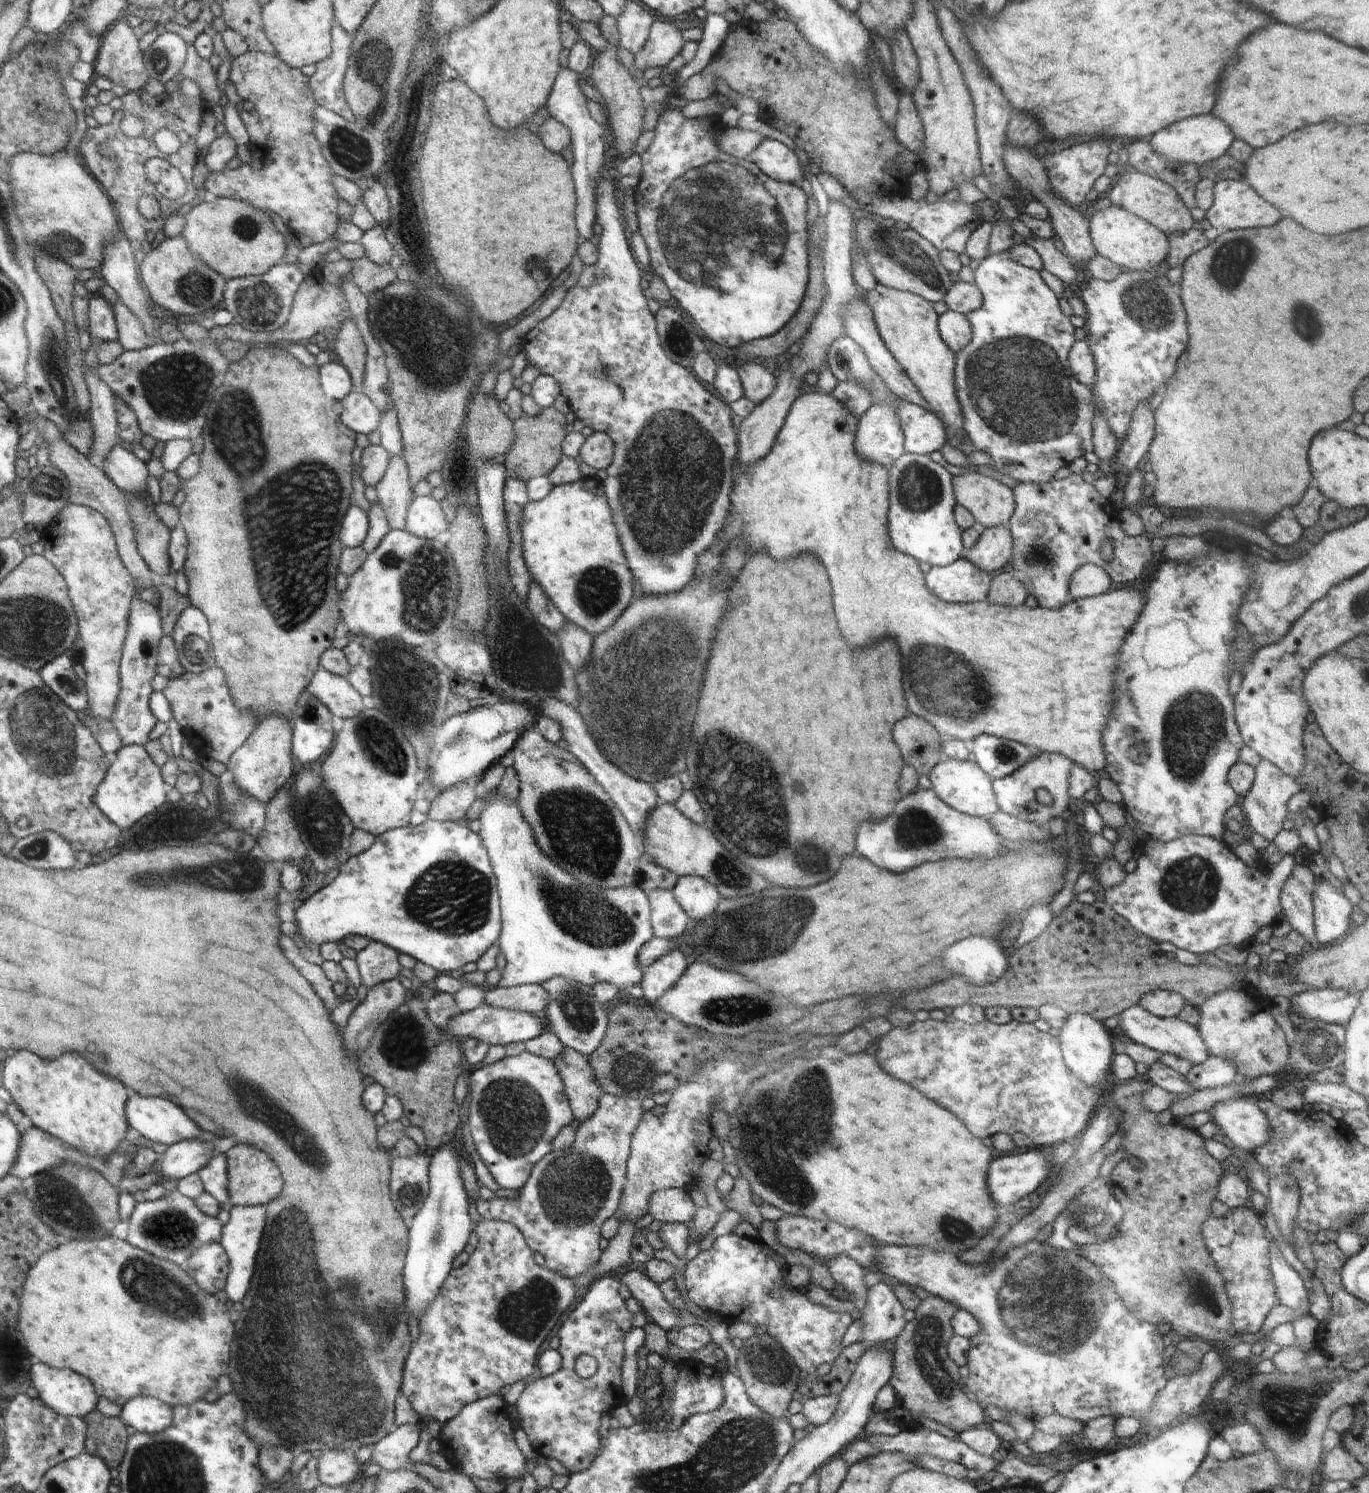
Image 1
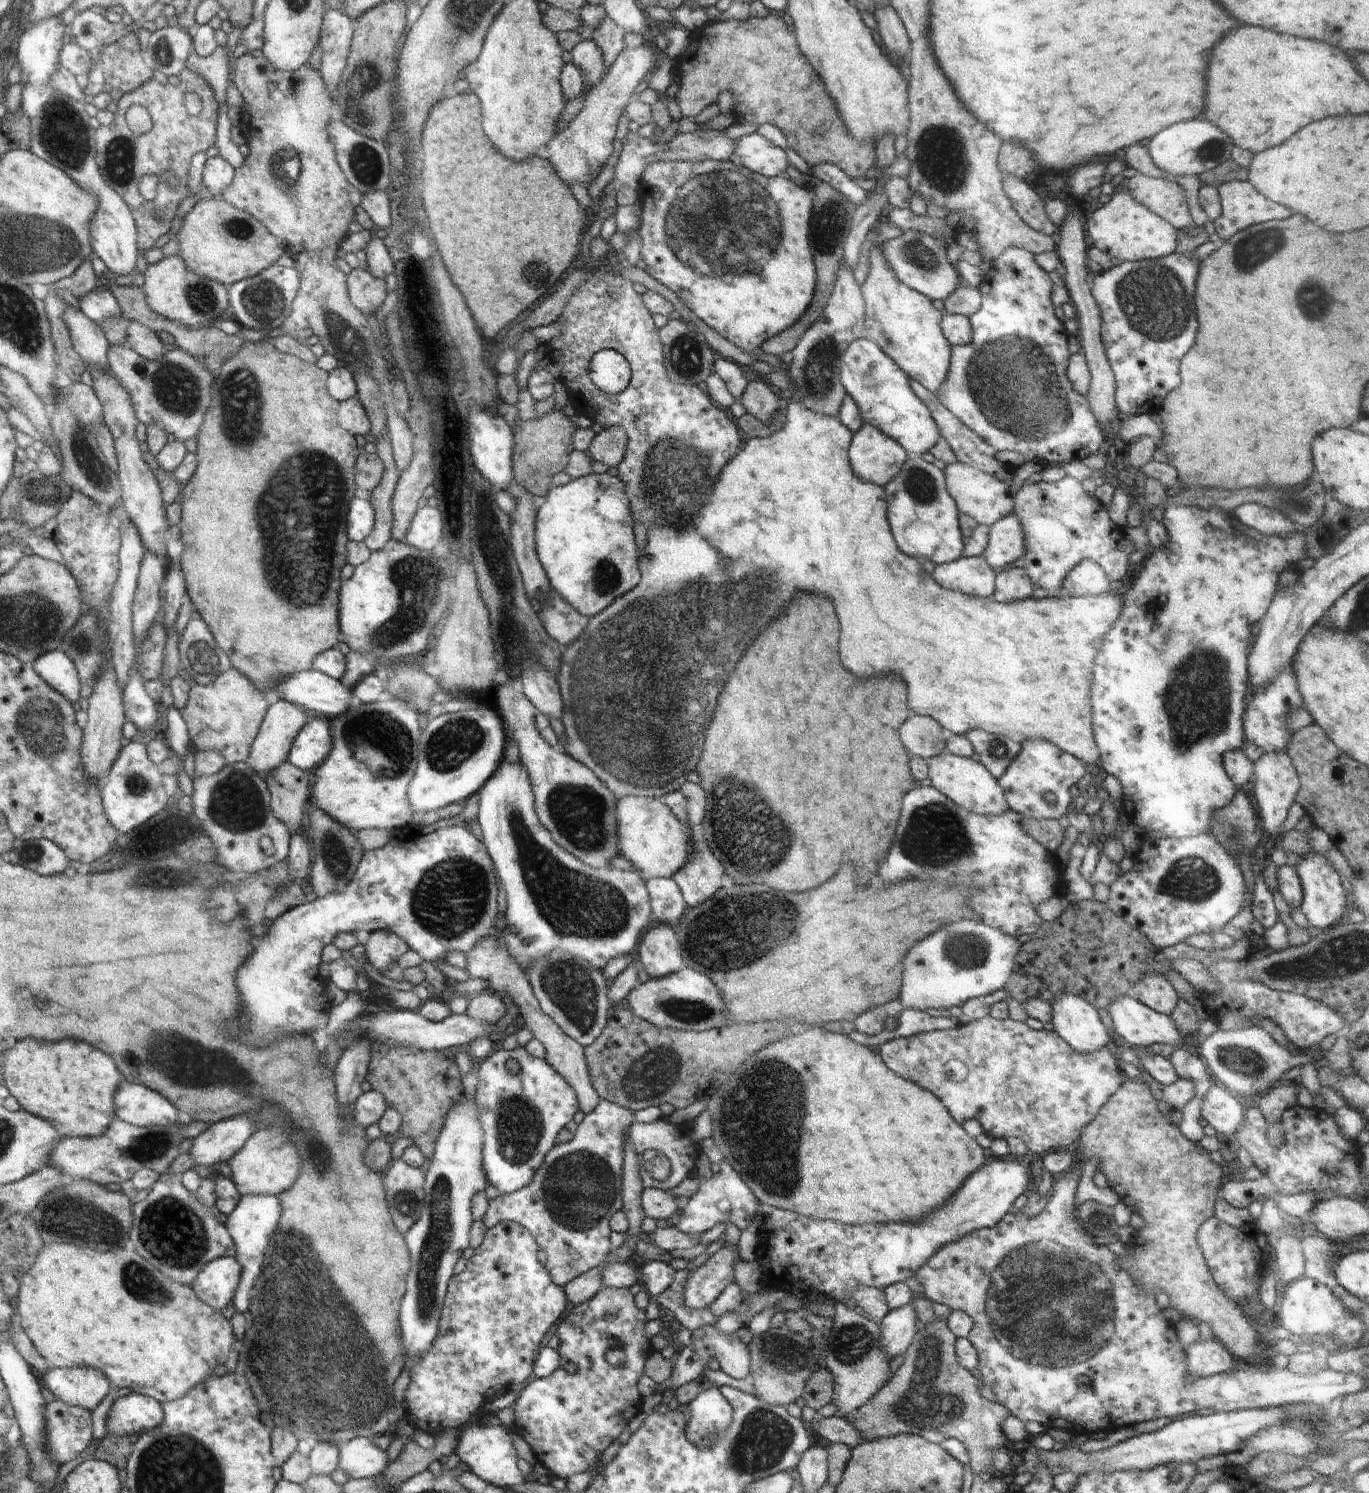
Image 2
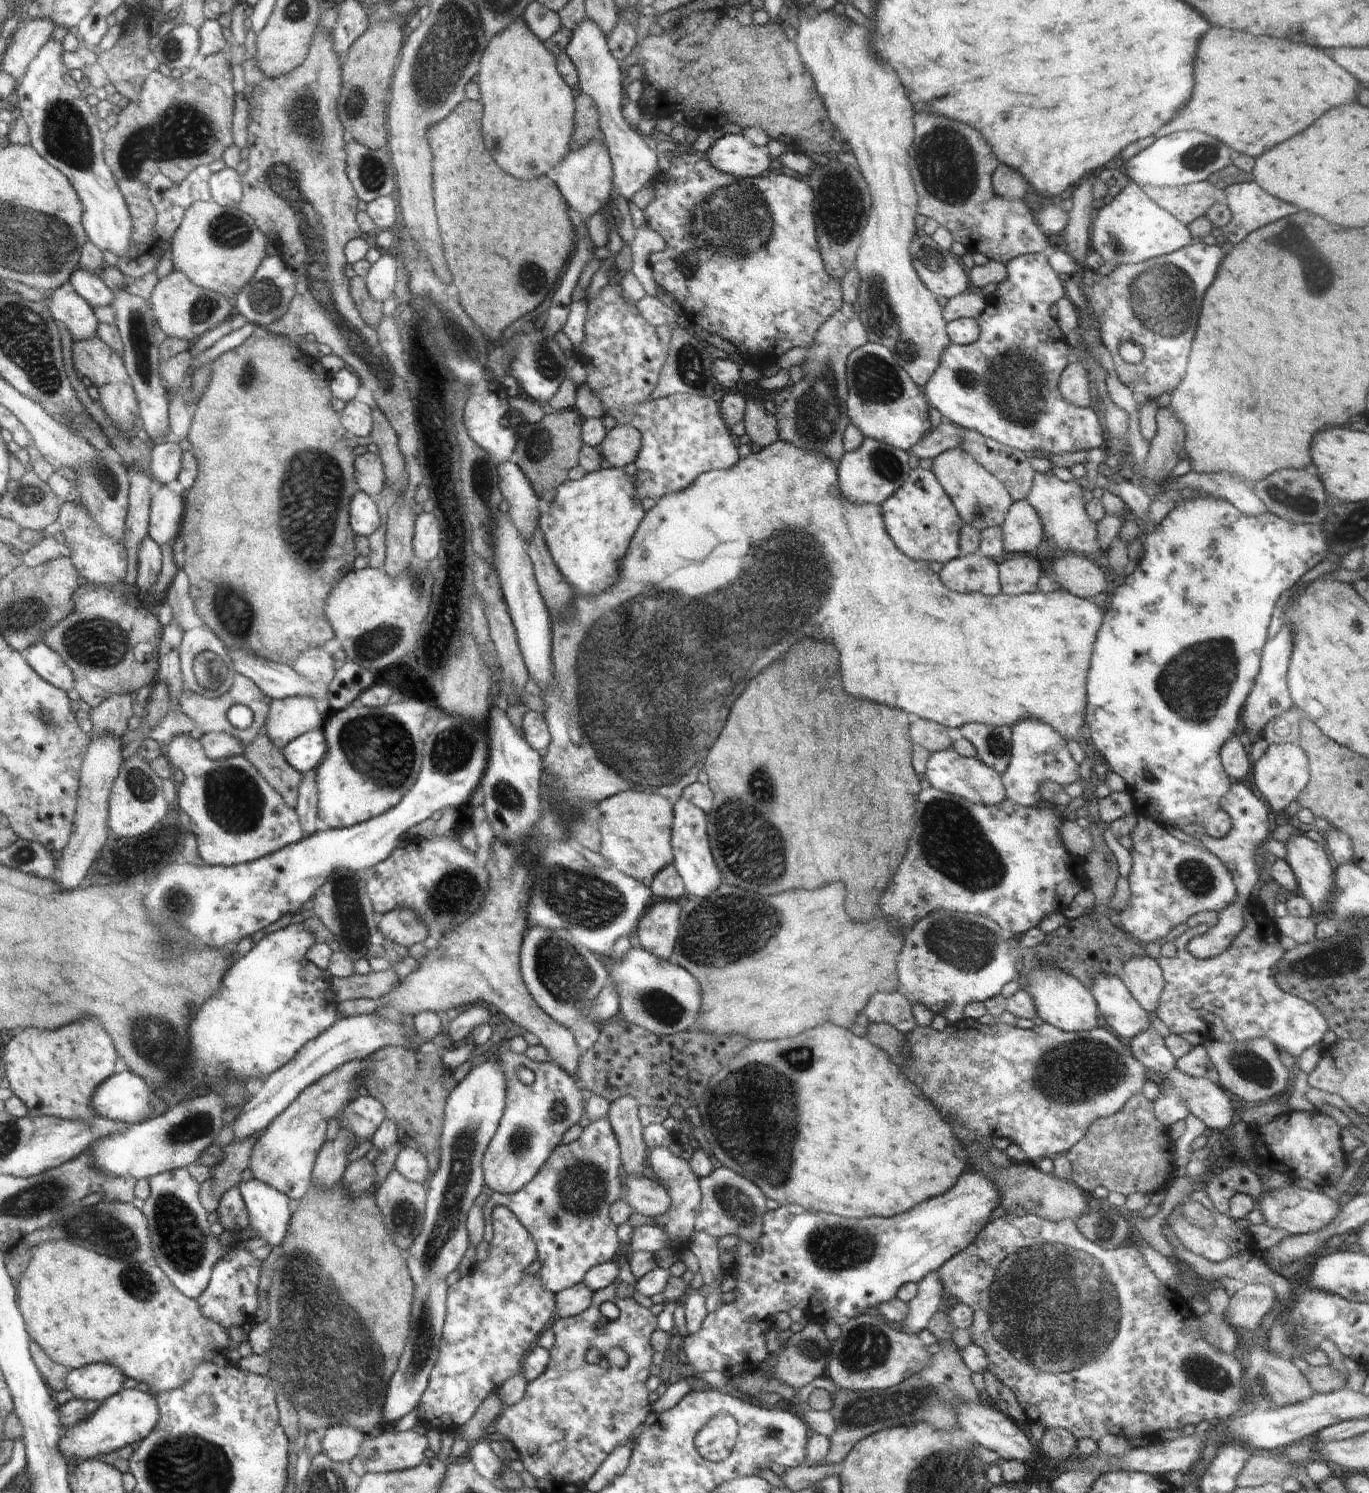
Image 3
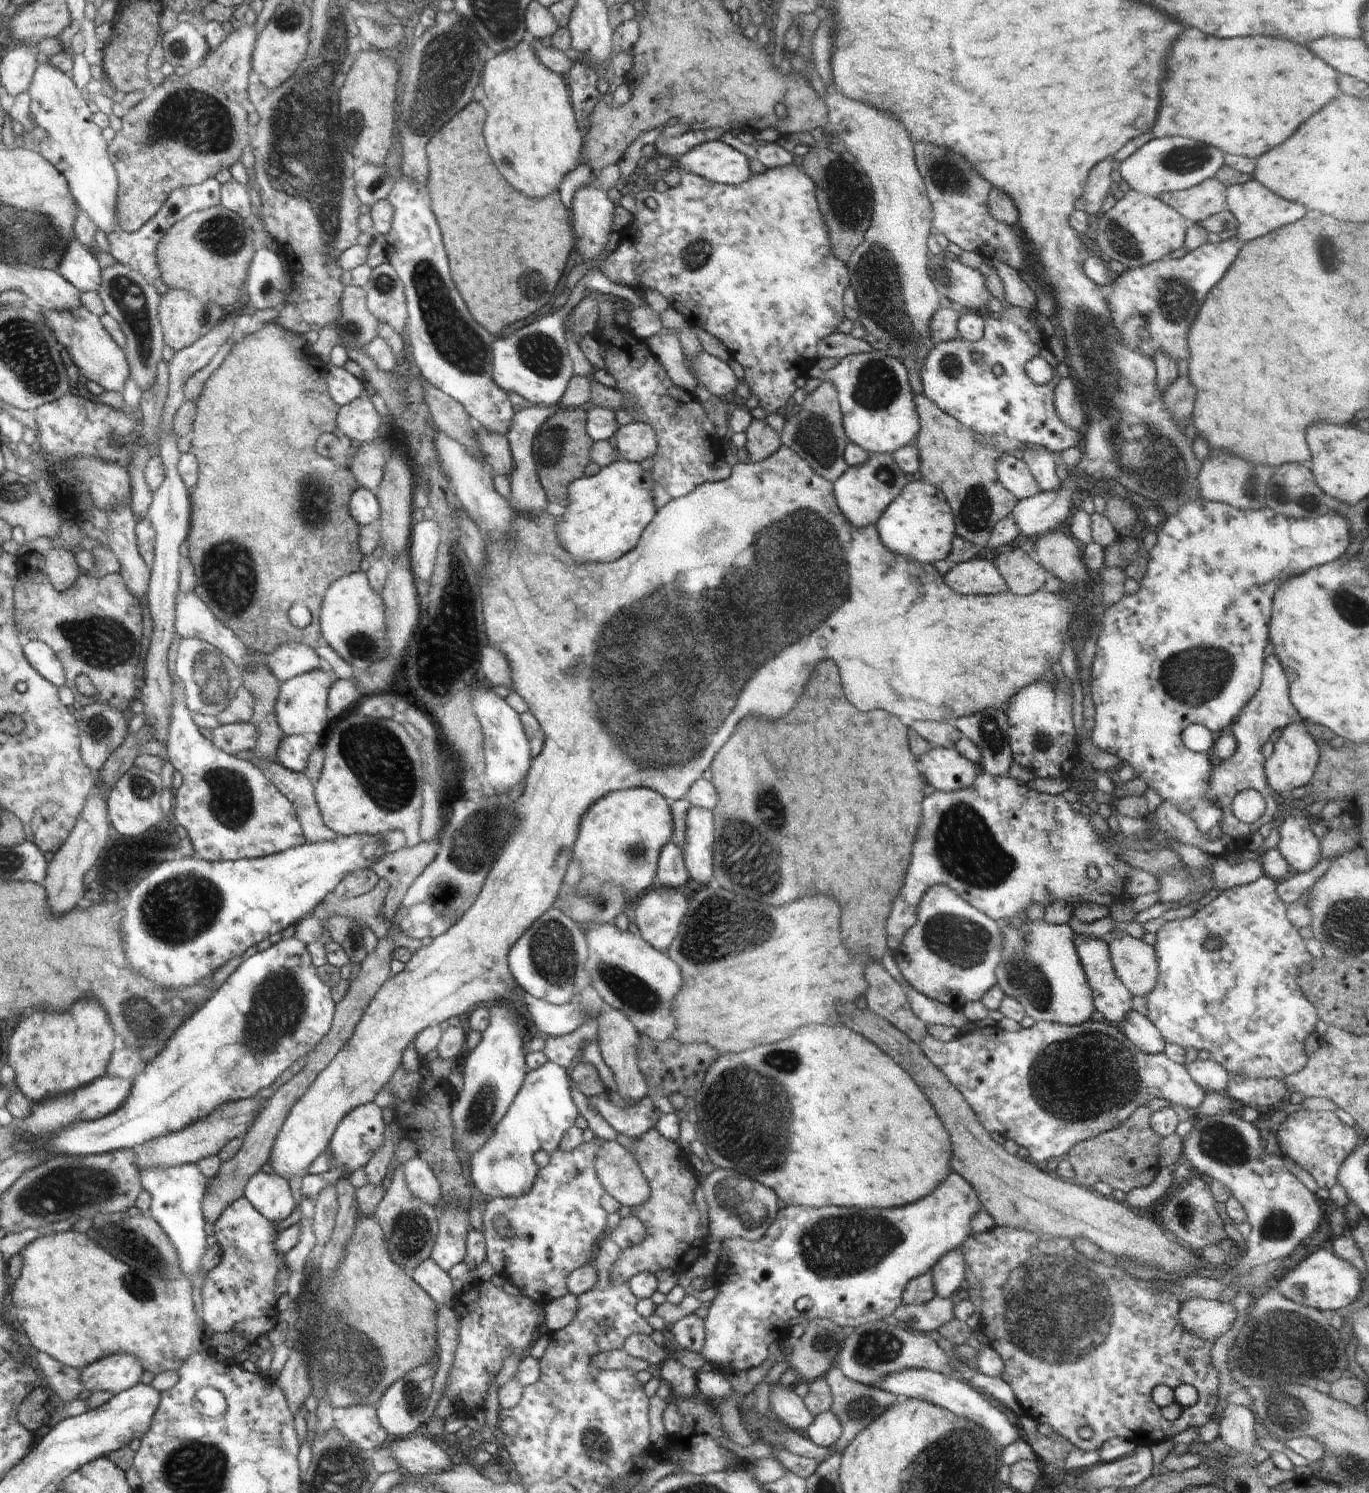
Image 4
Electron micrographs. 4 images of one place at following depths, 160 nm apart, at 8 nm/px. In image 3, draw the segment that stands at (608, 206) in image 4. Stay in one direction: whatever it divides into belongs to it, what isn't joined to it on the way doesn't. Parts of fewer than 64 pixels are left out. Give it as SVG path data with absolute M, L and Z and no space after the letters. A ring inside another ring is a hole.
M595 139L582 149L569 150L563 161L552 170L550 178L559 186L559 190L563 191L568 204L574 210L578 210L586 222L593 214L604 210L607 206L608 198L612 194L612 165L605 142Z

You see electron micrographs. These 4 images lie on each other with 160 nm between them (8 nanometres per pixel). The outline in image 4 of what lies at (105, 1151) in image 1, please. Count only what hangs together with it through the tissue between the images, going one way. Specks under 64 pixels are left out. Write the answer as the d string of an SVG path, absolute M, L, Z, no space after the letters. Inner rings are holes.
M80 998L74 1002L72 1008L62 1012L34 1012L26 1020L18 1024L10 1038L10 1066L16 1074L15 1088L20 1090L32 1104L47 1101L54 1097L60 1098L63 1094L72 1093L79 1086L90 1084L92 1081L104 1076L107 1072L106 1064L114 1050L114 1030L104 1008L94 998Z

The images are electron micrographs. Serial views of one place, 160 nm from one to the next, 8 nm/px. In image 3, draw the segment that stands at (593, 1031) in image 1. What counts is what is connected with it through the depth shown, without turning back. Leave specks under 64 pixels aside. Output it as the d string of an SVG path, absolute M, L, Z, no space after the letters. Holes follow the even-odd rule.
M534 925L523 937L519 967L527 989L539 1006L573 1032L581 1052L591 1049L597 1043L601 1026L590 1021L583 1010L609 984L602 958L580 944L567 930L548 930Z

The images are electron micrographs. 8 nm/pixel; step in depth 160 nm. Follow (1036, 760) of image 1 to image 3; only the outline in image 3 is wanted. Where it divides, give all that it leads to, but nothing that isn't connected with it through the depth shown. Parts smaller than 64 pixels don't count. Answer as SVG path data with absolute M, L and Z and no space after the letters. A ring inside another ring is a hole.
M1030 717L1011 724L1012 750L1008 768L1001 774L1008 800L1025 807L1045 804L1039 793L1039 786L1045 780L1066 786L1076 782L1079 764L1072 759L1066 739L1053 729L1051 724Z

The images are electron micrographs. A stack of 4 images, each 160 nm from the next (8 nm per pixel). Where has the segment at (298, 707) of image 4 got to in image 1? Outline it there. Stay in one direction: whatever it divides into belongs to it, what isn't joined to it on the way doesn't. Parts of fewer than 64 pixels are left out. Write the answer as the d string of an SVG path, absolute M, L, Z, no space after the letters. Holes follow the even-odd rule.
M268 715L255 726L252 734L239 746L228 759L227 770L232 773L233 781L248 794L254 795L265 803L276 796L278 790L292 776L292 737L293 726L288 718Z

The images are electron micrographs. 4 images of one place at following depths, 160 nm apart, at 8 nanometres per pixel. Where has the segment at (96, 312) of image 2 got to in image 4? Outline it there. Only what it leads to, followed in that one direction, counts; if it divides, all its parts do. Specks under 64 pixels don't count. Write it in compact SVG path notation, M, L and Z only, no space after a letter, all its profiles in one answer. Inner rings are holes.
M75 236L68 241L62 258L55 268L81 293L97 292L101 281L101 269L95 252L88 250Z

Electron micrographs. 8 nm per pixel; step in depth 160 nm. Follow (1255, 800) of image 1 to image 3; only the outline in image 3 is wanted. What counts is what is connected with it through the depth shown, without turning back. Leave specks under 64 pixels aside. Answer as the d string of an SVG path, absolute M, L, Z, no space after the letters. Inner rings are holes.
M1294 743L1268 745L1267 751L1253 765L1254 784L1273 815L1285 813L1288 804L1297 800L1298 795L1307 787L1310 778L1306 753L1300 745Z

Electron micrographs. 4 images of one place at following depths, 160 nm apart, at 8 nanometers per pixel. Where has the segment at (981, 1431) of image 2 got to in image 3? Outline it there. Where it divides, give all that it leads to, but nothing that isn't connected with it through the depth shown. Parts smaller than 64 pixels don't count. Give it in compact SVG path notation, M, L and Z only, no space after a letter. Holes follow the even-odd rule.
M952 1342L938 1343L942 1351L933 1355L929 1366L898 1383L896 1387L869 1395L866 1391L849 1391L834 1384L836 1388L832 1394L833 1405L829 1413L834 1419L835 1427L829 1436L828 1452L818 1465L839 1467L859 1440L896 1425L911 1425L929 1420L936 1430L949 1431L960 1427L953 1413L957 1402L983 1400L985 1396L974 1387L970 1378L973 1372L962 1360L961 1354L952 1348Z

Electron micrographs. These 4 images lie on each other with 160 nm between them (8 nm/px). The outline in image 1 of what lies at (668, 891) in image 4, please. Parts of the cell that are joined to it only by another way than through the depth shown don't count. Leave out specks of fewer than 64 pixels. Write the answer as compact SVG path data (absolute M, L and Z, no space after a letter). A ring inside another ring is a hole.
M674 947L669 953L657 958L650 966L643 968L643 978L639 982L643 990L643 1002L653 1004L656 999L679 981L687 970L688 960L683 950Z

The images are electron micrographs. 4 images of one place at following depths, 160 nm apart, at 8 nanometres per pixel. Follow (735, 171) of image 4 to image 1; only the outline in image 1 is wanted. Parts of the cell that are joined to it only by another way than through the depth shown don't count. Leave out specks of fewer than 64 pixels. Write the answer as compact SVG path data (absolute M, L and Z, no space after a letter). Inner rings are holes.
M763 138L745 160L754 162L766 176L783 183L798 185L806 173L796 152L772 138Z

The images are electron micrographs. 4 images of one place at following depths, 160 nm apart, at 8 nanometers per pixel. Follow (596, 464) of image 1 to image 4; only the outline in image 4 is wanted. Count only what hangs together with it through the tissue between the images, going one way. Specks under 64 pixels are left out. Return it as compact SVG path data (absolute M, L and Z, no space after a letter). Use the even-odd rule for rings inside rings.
M637 421L620 425L612 440L616 441L621 460L640 462L657 454L659 439L652 425Z

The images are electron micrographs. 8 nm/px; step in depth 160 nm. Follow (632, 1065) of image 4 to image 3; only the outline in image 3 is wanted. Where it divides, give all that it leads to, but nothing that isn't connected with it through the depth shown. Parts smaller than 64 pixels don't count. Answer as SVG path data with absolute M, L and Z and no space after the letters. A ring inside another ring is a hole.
M632 1096L618 1097L610 1103L610 1114L607 1117L619 1139L622 1161L629 1176L642 1174L642 1162L648 1156L643 1126L638 1119L639 1106Z

